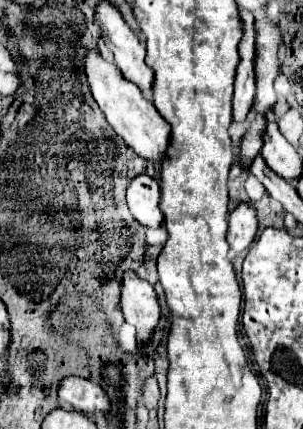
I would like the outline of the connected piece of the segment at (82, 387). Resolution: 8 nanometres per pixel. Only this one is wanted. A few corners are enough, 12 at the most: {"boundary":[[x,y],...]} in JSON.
{"boundary":[[65,377],[59,399],[81,413],[109,411],[105,391],[85,377]]}

